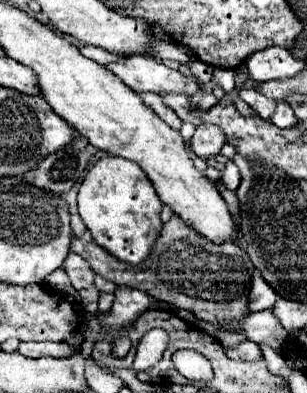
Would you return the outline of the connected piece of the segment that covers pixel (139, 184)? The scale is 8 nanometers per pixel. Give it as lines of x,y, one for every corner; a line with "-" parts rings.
107,155
91,165
79,187
77,201
79,215
91,231
93,241
105,251
113,253
113,257
117,257
119,261
131,265
141,263
149,255
153,243
157,241
157,235
163,229
163,223
159,219
163,207
161,199
151,187
147,175
135,163
121,157

